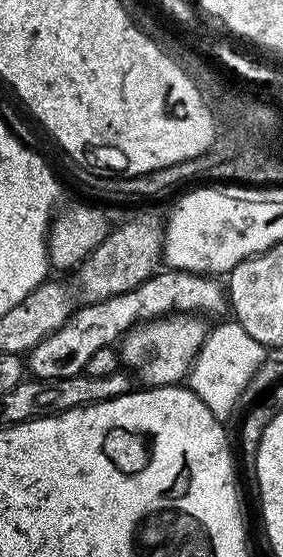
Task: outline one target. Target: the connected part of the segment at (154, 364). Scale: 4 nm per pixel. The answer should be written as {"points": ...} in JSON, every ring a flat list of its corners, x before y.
{"points":[[168,314,136,324,123,333,117,344,122,367,136,381,144,380,142,383,147,386,186,381,209,331,208,325,198,319,200,317,195,314]]}

